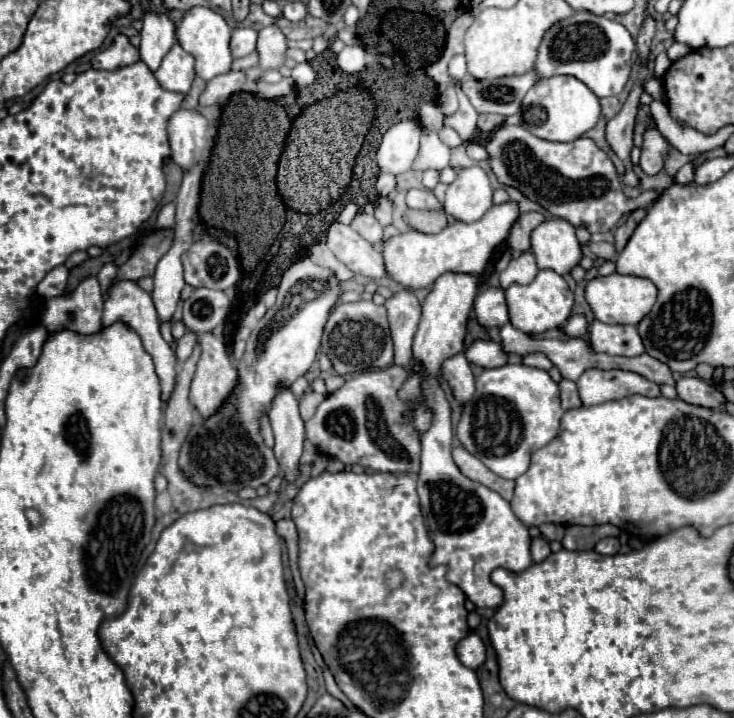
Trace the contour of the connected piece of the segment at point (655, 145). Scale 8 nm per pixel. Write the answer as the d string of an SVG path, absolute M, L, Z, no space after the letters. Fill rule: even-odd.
M647 127L643 133L643 147L639 165L648 176L656 175L664 168L664 159L668 155L669 143L657 127Z

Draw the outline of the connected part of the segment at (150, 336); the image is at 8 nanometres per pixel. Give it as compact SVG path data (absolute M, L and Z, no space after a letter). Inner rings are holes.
M117 277L111 281L107 295L109 297L105 301L103 325L111 325L113 321L123 321L123 323L127 323L129 327L133 327L139 333L145 351L153 355L155 371L157 371L157 375L161 379L161 397L165 401L169 397L169 393L173 391L173 385L175 385L175 351L161 337L159 319L157 319L157 311L155 311L155 305L153 305L151 295L145 289L141 289L137 285L137 281L125 281L125 279L117 279Z

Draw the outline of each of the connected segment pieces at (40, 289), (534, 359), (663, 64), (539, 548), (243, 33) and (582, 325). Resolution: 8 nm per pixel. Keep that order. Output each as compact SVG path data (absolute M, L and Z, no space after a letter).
M59 265L59 267L51 269L43 277L43 281L37 285L37 293L43 295L43 297L57 297L57 295L61 295L65 285L67 285L67 275L69 275L69 271L67 271L65 265Z
M529 353L523 357L523 363L529 367L537 367L537 369L545 369L549 371L553 367L553 363L543 355L543 353Z
M666 52L660 53L655 59L654 77L661 78L667 69L671 66L671 60L667 57Z
M535 537L531 541L531 555L533 555L535 563L541 563L549 553L551 553L551 549L549 549L549 541L545 537Z
M237 27L231 35L231 53L235 59L245 57L255 51L255 41L257 41L257 31L251 27Z
M573 315L567 323L567 327L563 327L563 331L571 337L581 337L587 331L587 321L583 315Z

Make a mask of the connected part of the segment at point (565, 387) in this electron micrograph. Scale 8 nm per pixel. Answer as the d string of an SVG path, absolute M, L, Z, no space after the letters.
M561 379L559 389L561 389L561 407L563 407L565 411L581 407L581 399L579 399L579 395L577 395L577 387L575 387L573 381Z

